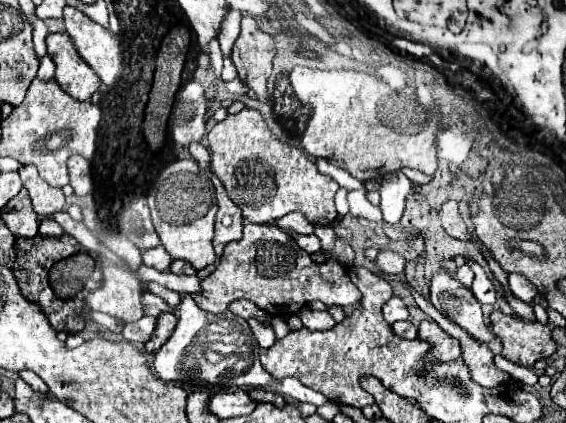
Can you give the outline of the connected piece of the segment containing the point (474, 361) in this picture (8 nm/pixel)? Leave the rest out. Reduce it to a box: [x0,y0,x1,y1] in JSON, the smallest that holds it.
[412,289,510,389]

